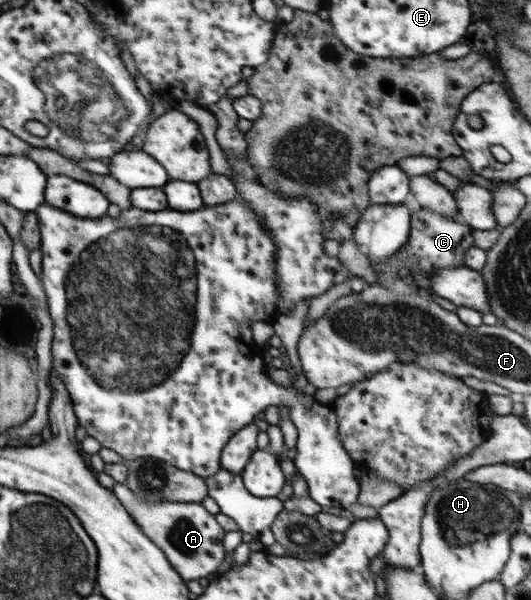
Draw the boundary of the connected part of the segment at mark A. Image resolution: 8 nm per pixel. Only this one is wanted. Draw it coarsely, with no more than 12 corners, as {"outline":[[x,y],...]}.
{"outline":[[113,494],[184,580],[219,572],[226,532],[202,503]]}

